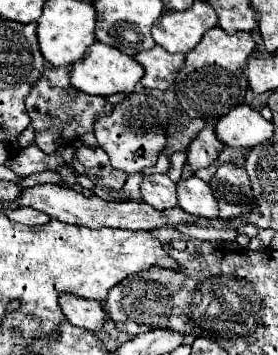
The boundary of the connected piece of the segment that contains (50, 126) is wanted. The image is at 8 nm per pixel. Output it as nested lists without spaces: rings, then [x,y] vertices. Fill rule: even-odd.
[[[47,63],[45,73],[41,75],[37,85],[25,99],[27,113],[31,117],[31,127],[35,129],[35,145],[47,155],[55,153],[63,145],[75,143],[85,133],[93,133],[93,125],[95,125],[97,117],[105,111],[111,113],[115,107],[105,97],[85,95],[85,93],[77,91],[69,79],[71,79],[69,65],[55,67],[51,63]]]

